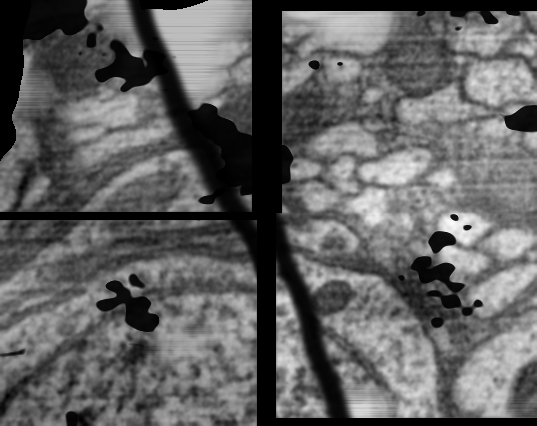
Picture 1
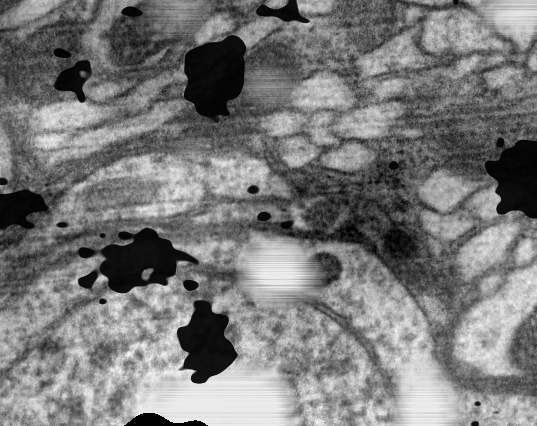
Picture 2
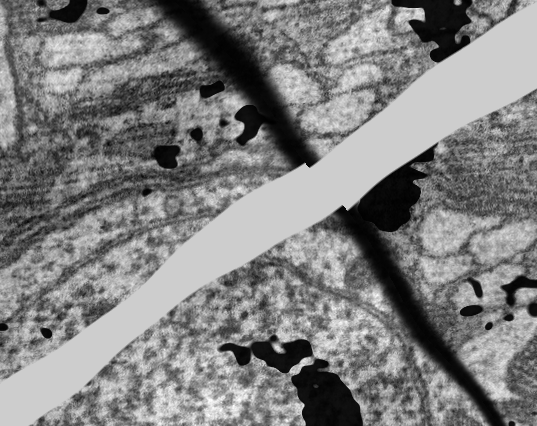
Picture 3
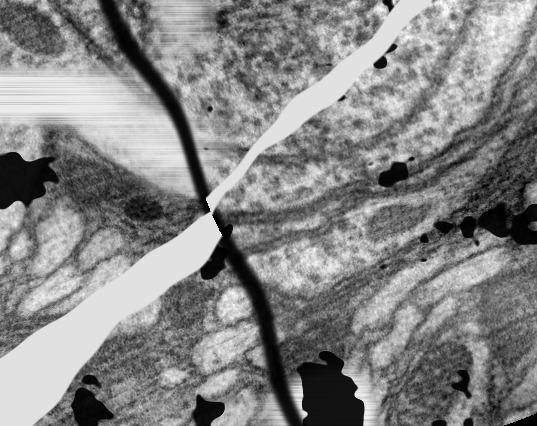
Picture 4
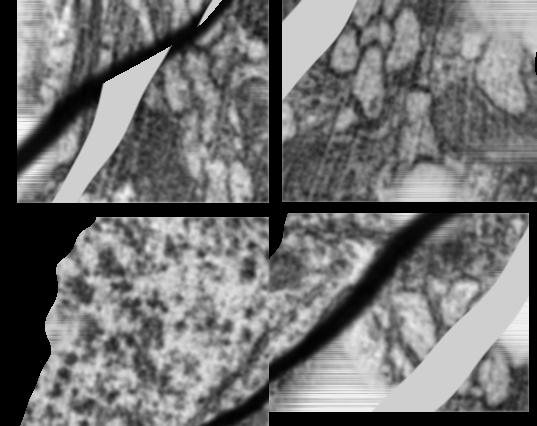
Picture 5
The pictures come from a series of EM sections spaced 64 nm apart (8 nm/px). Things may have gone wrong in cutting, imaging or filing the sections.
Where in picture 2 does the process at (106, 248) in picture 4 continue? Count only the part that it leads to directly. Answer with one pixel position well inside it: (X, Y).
(449, 228)

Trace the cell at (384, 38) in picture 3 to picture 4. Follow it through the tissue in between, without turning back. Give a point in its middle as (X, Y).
(226, 423)

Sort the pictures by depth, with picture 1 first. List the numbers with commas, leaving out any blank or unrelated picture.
1, 5, 2, 3, 4

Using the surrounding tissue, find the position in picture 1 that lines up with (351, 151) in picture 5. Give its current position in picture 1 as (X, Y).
(477, 163)

